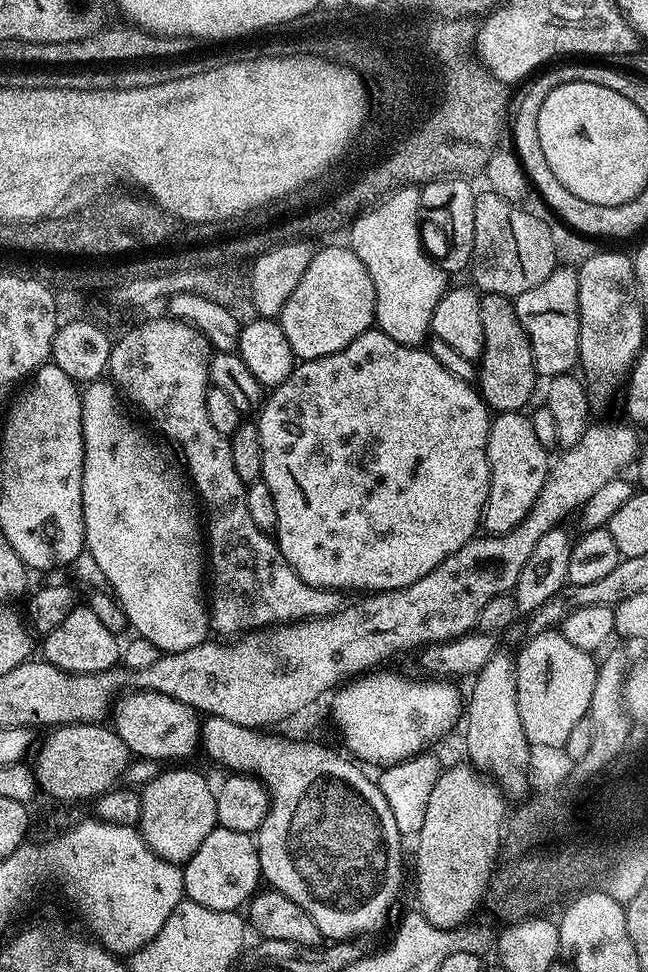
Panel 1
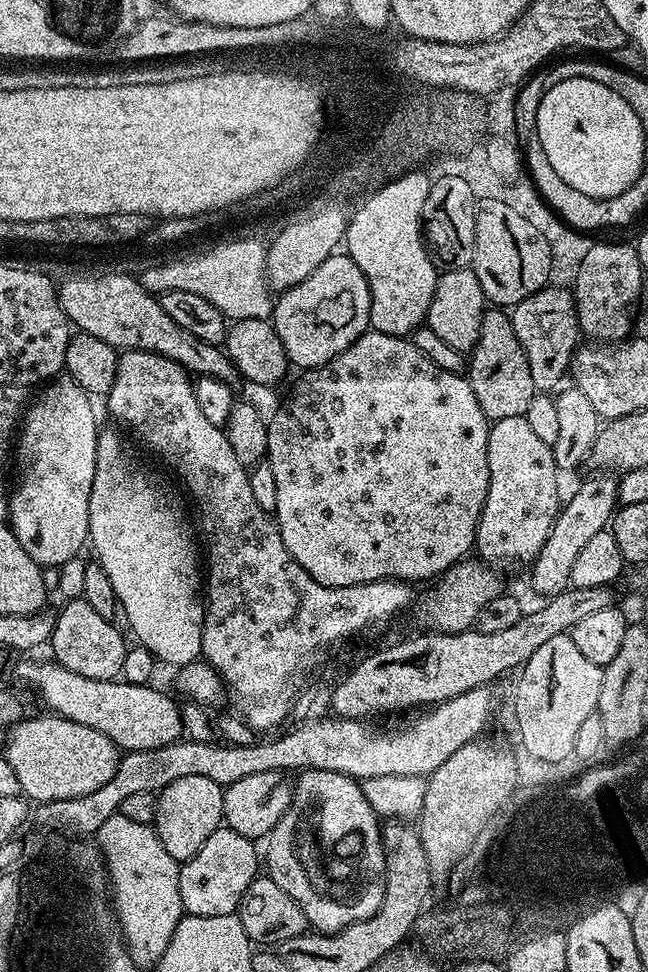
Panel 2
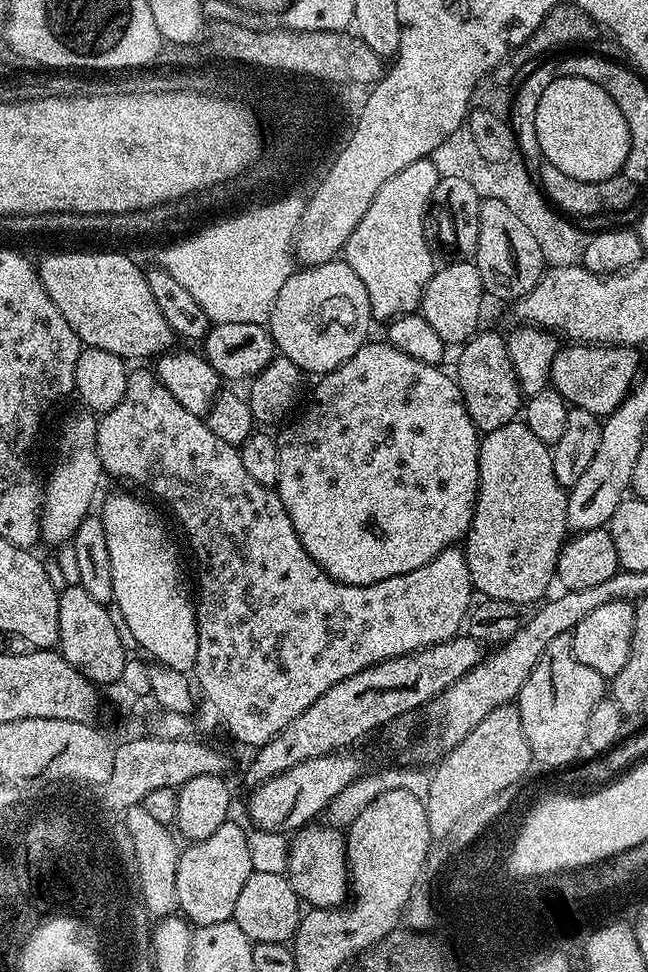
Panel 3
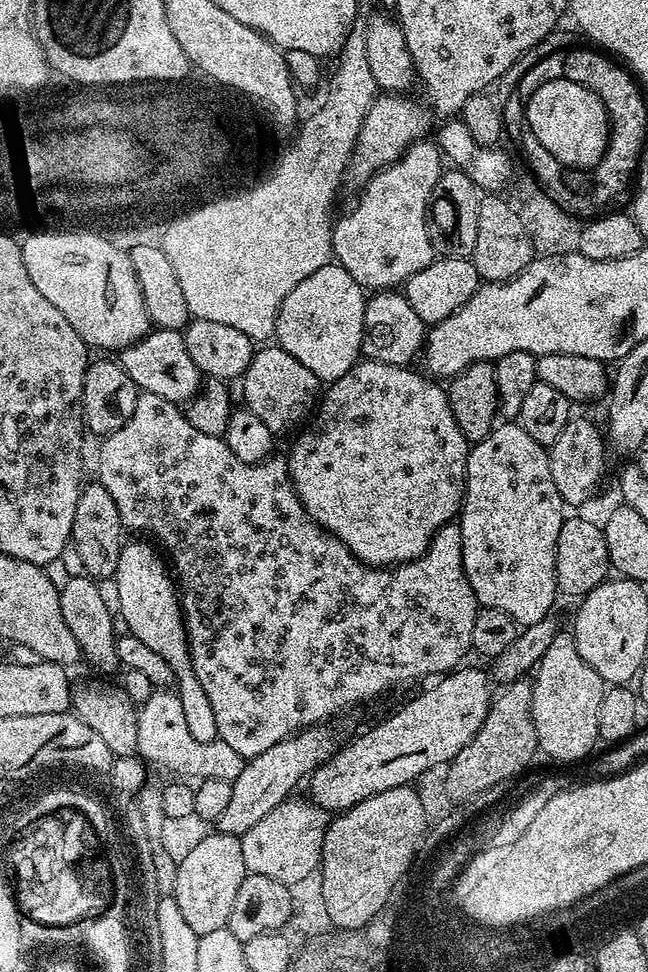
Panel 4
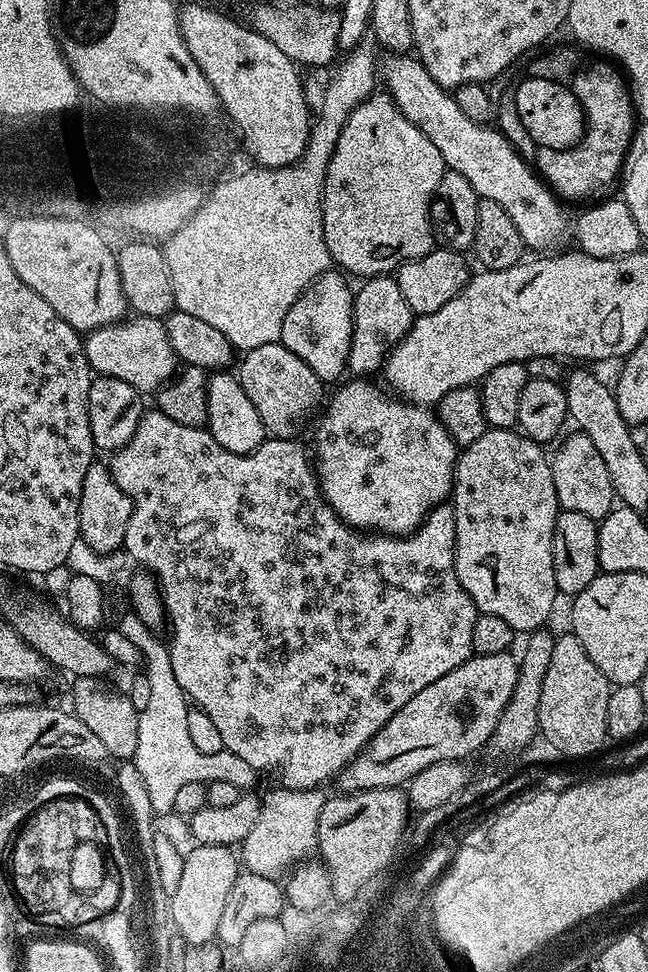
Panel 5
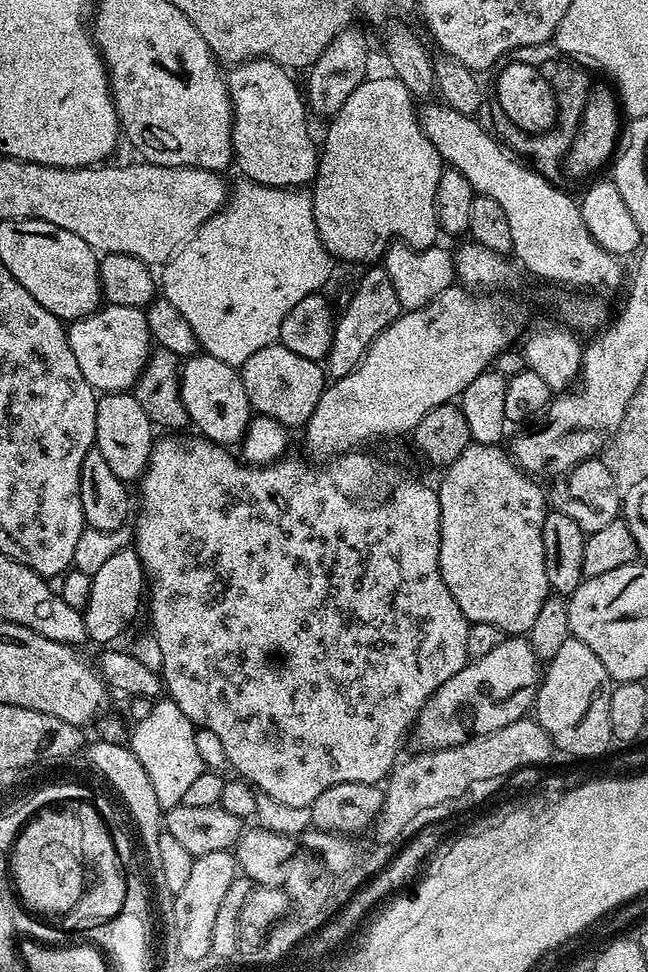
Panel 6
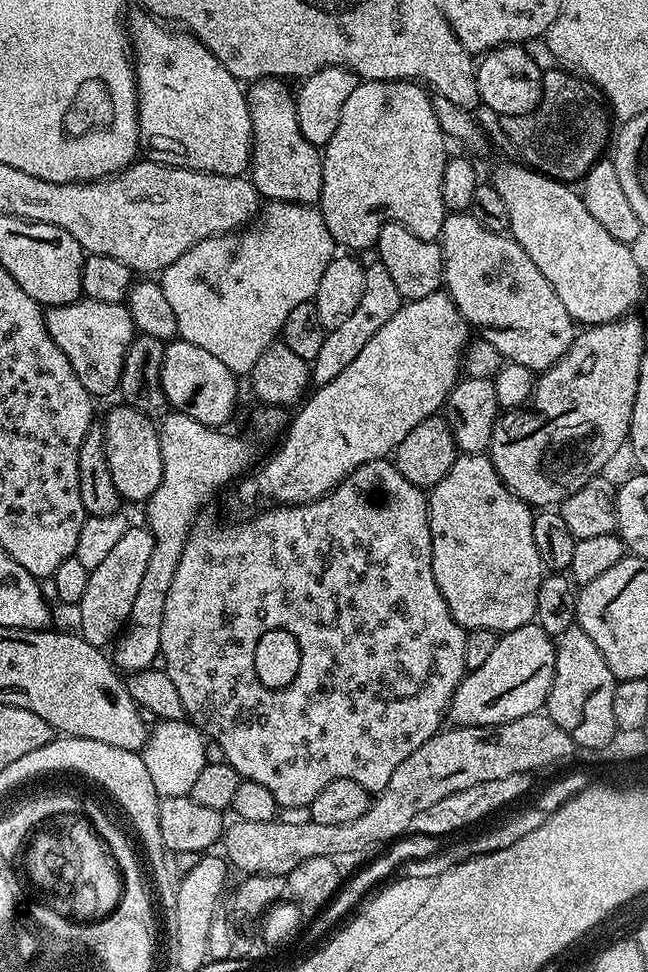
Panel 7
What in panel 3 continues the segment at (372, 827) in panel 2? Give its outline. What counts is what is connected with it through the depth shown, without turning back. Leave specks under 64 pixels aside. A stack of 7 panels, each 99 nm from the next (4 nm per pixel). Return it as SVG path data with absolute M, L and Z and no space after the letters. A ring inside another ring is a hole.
M310 824L299 829L291 839L287 851L286 875L295 893L307 905L318 908L341 907L350 892L346 838L337 827L316 825Z

